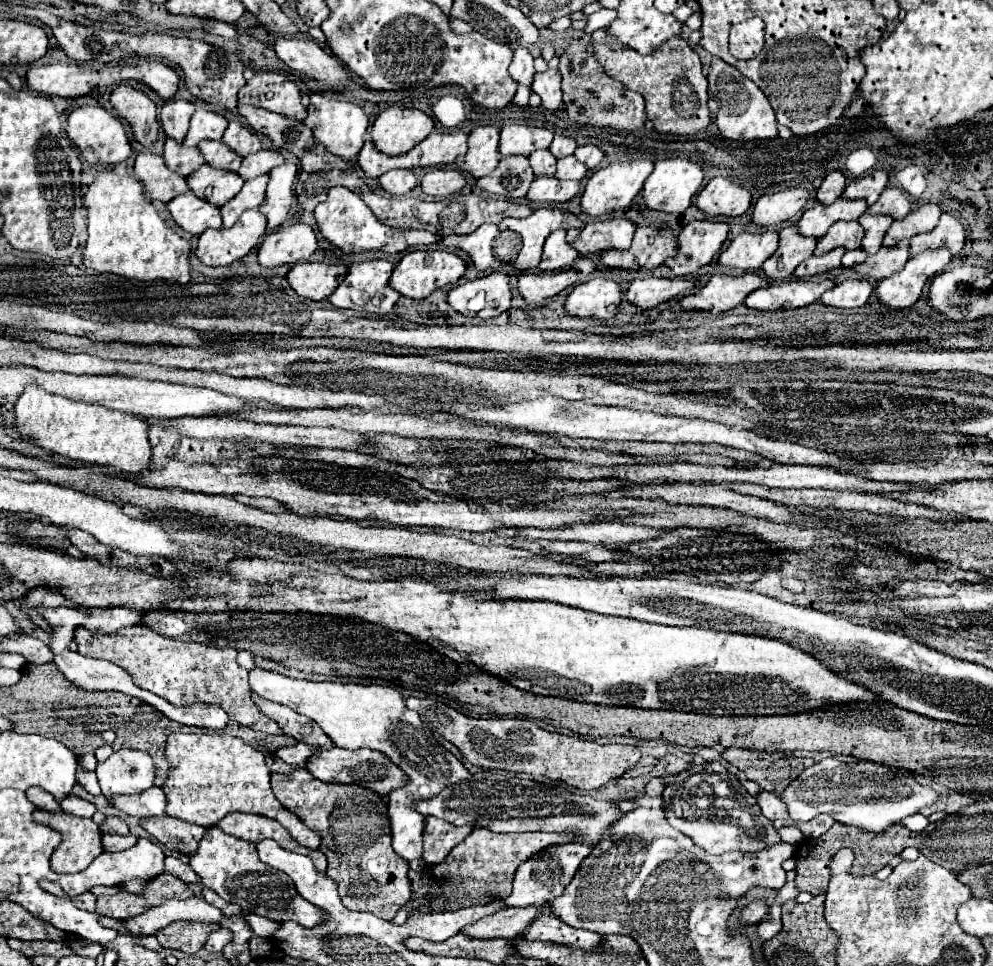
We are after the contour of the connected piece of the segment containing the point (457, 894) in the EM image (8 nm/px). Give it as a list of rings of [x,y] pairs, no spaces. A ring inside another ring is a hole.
[[[473,828],[473,832],[449,852],[445,862],[427,866],[423,872],[409,870],[411,888],[413,888],[411,898],[419,898],[425,894],[431,896],[431,902],[419,908],[421,912],[451,912],[465,906],[503,900],[511,894],[511,882],[521,862],[525,862],[535,852],[551,844],[563,844],[571,840],[573,836],[567,834],[547,834],[547,832],[495,834],[487,828]]]

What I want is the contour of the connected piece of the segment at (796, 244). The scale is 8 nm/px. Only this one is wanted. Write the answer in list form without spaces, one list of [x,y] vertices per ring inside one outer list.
[[[791,224],[779,232],[779,248],[771,258],[763,262],[761,268],[769,278],[783,280],[793,274],[797,264],[801,264],[813,254],[815,244],[817,244],[815,238],[799,234],[797,224]]]

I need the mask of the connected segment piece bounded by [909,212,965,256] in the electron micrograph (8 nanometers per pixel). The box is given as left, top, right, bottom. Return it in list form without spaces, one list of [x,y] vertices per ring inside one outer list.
[[[943,212],[939,224],[931,232],[913,236],[909,244],[911,244],[911,256],[919,254],[921,250],[939,248],[939,246],[947,246],[953,254],[959,254],[965,244],[965,226],[961,224],[957,214]]]

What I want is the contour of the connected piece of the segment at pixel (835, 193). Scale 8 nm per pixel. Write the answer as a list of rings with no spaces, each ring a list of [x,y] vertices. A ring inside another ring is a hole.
[[[833,170],[829,172],[829,176],[823,180],[823,184],[817,190],[817,200],[821,204],[833,204],[841,194],[843,188],[847,186],[847,178],[843,176],[841,170]]]

